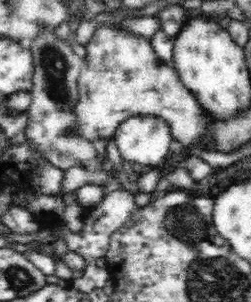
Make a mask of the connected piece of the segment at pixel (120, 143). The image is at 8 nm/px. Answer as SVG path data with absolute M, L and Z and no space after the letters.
M130 116L123 119L111 137L119 156L126 163L136 163L136 169L143 165L157 166L158 168L164 165L171 158L172 140L168 126L161 119L152 116Z

